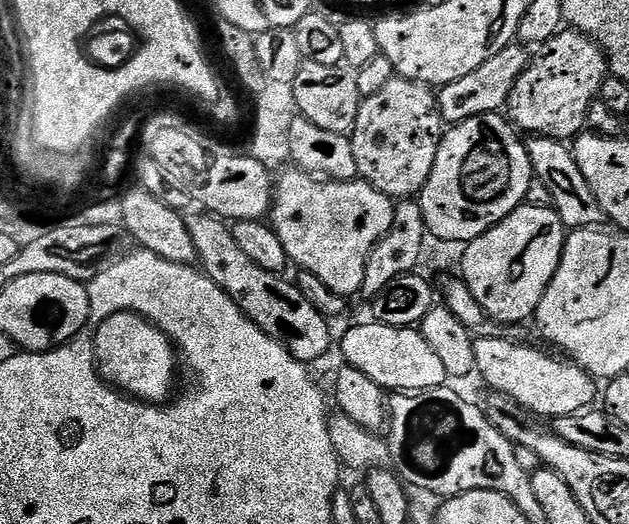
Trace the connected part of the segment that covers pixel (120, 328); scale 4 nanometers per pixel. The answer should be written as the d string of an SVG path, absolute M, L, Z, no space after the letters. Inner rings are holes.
M121 310L93 328L94 361L98 363L103 382L139 402L151 404L165 403L175 393L174 373L178 370L179 355L160 327L131 310Z

